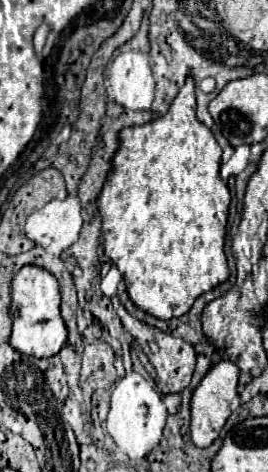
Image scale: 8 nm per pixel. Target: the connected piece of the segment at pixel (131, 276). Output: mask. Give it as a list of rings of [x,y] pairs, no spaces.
[[[187,77],[163,117],[145,125],[125,127],[119,133],[113,167],[97,197],[103,219],[103,249],[123,273],[131,301],[153,317],[173,319],[185,315],[199,295],[229,277],[223,245],[231,195],[219,177],[219,165],[221,147],[211,129],[195,117],[195,85],[191,77]]]

